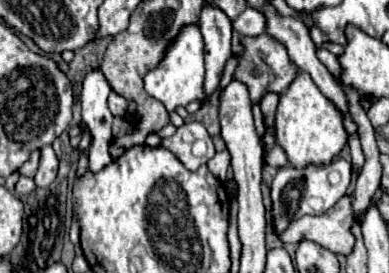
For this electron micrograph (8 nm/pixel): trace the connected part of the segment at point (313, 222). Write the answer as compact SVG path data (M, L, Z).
M354 193L344 195L334 207L330 207L326 213L316 217L302 217L298 221L292 221L286 233L280 235L284 243L300 243L304 239L314 241L322 245L324 249L338 253L338 255L350 255L356 243L356 237L352 233L354 223L362 223L366 211L356 217L352 209Z

